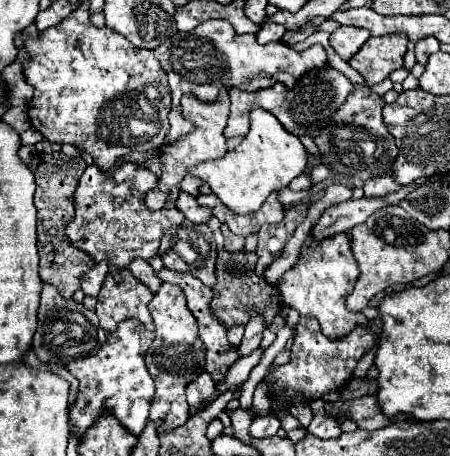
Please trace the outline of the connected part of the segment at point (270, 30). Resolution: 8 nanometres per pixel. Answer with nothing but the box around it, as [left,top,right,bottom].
[257,20,285,44]

